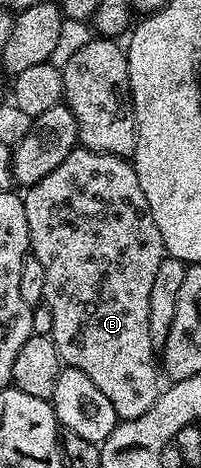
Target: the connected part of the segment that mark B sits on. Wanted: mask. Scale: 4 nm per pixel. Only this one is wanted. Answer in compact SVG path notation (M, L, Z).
M78 147L70 151L67 159L51 171L51 175L43 175L39 183L28 186L24 190L23 200L27 211L27 231L29 232L29 247L31 255L43 263L43 272L47 279L45 283L44 304L49 307L51 313L52 339L59 351L62 362L70 369L83 371L107 399L115 407L118 418L121 421L130 421L155 403L159 392L157 386L157 373L159 377L159 361L155 356L155 347L151 343L151 331L149 330L149 308L151 307L151 287L155 284L155 274L159 271L159 263L167 256L163 235L159 235L159 227L155 227L155 219L151 219L151 207L147 207L147 195L143 195L143 187L139 187L139 179L135 175L132 164L126 158L116 157L110 153L96 153L84 147Z

